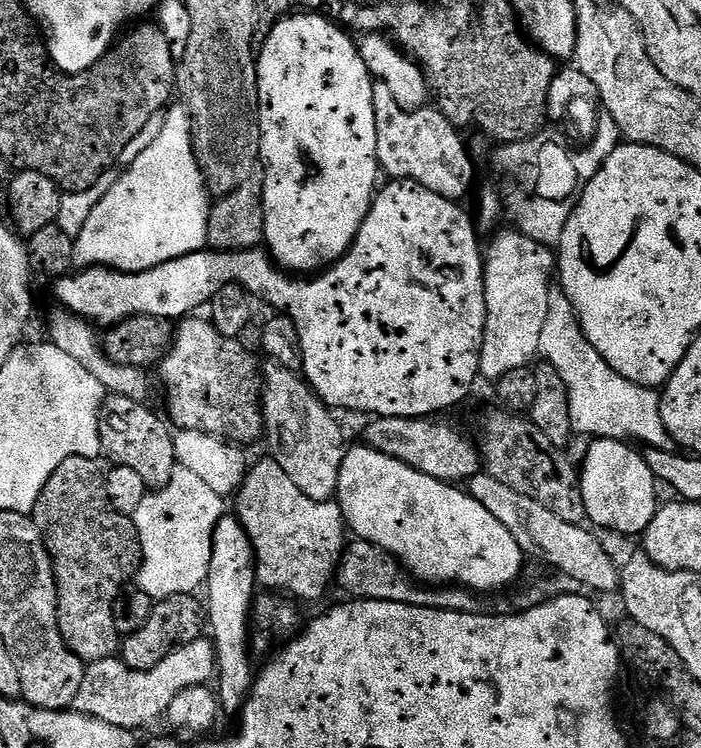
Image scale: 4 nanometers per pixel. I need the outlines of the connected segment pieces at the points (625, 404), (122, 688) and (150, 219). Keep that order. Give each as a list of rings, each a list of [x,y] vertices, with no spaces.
[[[553,286],[550,290],[546,322],[542,326],[538,346],[539,355],[554,366],[554,370],[558,370],[562,382],[566,384],[573,433],[580,435],[581,432],[587,438],[623,440],[660,451],[673,451],[672,436],[662,422],[660,396],[651,388],[643,388],[641,384],[622,378],[622,374],[605,362],[602,354],[598,354],[598,350],[594,350],[592,343],[585,338],[574,306],[559,286]]]
[[[201,638],[174,649],[158,666],[145,672],[135,672],[124,665],[123,659],[109,658],[89,663],[82,678],[78,696],[72,708],[82,715],[100,719],[110,726],[139,730],[163,717],[164,712],[174,702],[174,697],[182,690],[208,684],[217,675],[216,652],[211,639]]]
[[[176,102],[163,113],[163,120],[156,137],[133,158],[128,169],[119,173],[114,186],[91,210],[82,232],[74,239],[77,265],[113,268],[116,272],[145,272],[162,262],[182,258],[188,252],[199,252],[207,245],[210,193],[192,149],[192,116],[184,105]]]

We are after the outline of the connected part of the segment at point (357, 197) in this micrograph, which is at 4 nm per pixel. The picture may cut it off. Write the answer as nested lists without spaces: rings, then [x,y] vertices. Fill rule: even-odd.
[[[300,14],[280,20],[268,32],[264,45],[259,45],[256,56],[257,84],[255,98],[258,105],[260,125],[260,160],[264,181],[264,244],[273,261],[281,269],[292,274],[316,274],[341,260],[348,248],[356,241],[358,230],[372,205],[377,191],[376,172],[381,171],[380,161],[376,158],[376,123],[374,122],[374,98],[370,94],[374,83],[368,72],[368,63],[360,57],[357,41],[341,25],[331,21],[323,14]]]

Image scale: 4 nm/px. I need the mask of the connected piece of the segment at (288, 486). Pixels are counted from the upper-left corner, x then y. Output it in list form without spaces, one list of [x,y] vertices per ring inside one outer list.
[[[264,458],[257,464],[255,461],[249,467],[248,475],[245,476],[244,484],[238,493],[239,500],[238,523],[244,528],[244,535],[254,557],[257,585],[264,590],[279,590],[297,601],[322,599],[328,583],[331,580],[333,583],[337,575],[340,558],[346,547],[346,539],[344,540],[346,525],[339,503],[332,500],[314,501],[313,498],[308,498],[294,486],[294,482],[286,476],[278,462],[271,458]]]

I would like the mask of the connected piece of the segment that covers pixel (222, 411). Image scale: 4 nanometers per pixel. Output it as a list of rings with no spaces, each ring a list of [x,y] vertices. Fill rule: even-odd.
[[[193,314],[175,325],[172,345],[158,365],[160,380],[164,383],[164,396],[168,399],[168,416],[177,429],[198,430],[241,446],[262,436],[261,389],[262,372],[248,348],[237,337],[223,336],[212,325],[211,319],[199,320]]]

